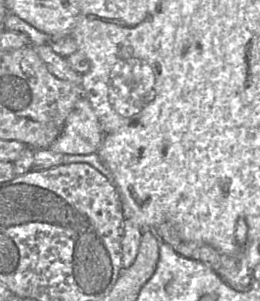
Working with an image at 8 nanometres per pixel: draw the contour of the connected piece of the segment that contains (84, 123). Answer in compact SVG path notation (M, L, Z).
M79 97L69 113L60 135L48 150L60 154L96 153L103 141L103 130L85 97Z

